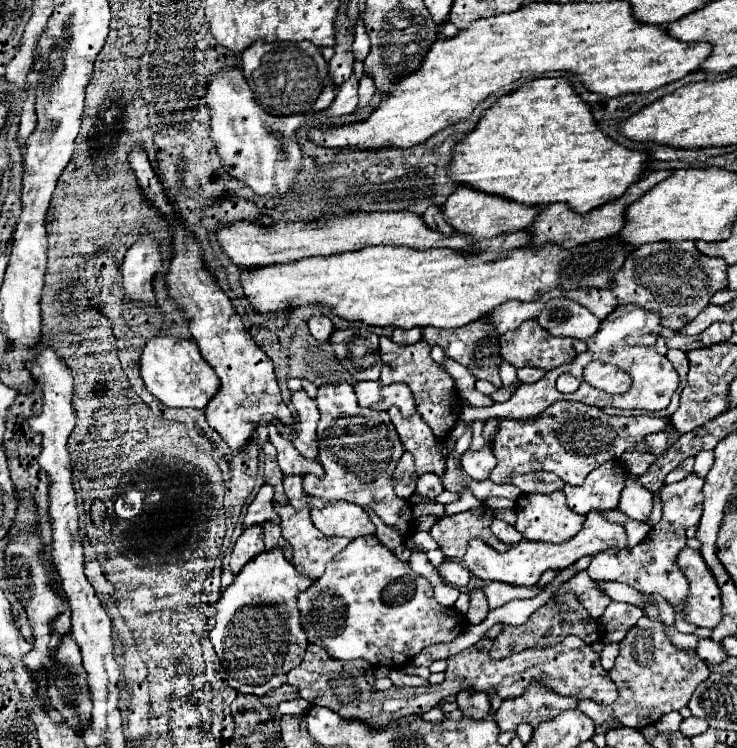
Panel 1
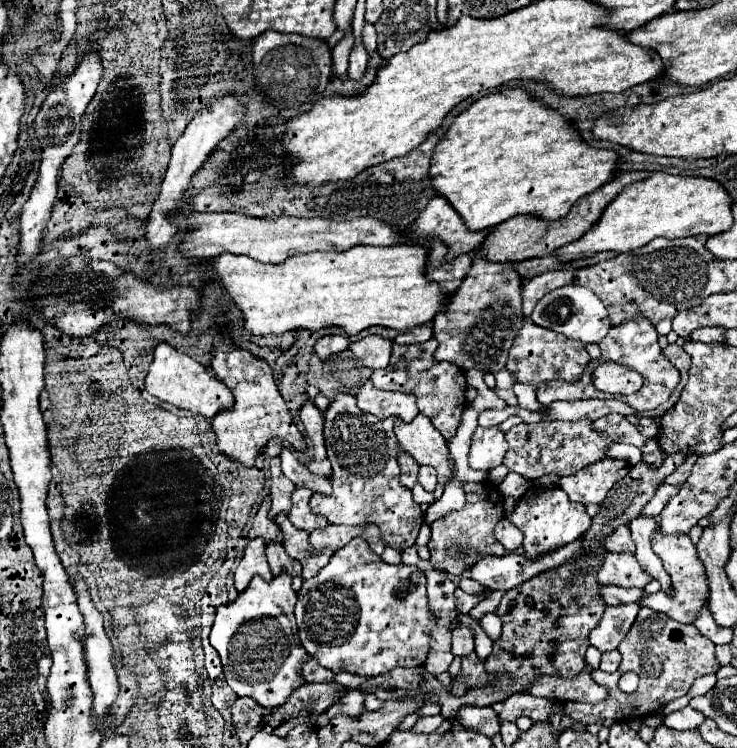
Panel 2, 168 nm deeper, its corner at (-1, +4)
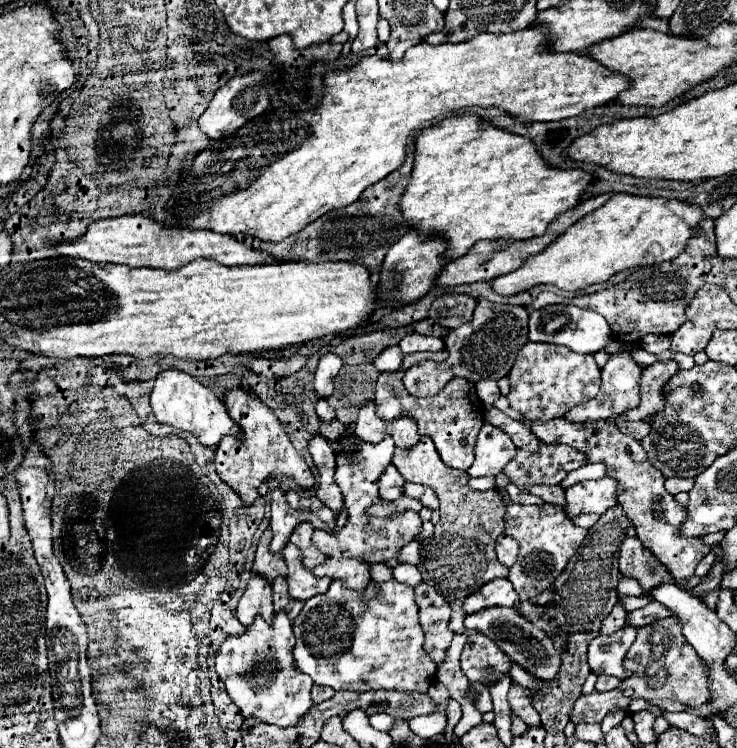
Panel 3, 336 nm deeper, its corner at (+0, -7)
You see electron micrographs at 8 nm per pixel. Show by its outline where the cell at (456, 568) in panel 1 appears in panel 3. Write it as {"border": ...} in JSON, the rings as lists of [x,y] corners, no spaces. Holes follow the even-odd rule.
{"border":[[[500,606],[486,608],[484,612],[476,612],[472,616],[466,616],[464,626],[486,634],[502,652],[506,652],[518,666],[522,666],[534,678],[552,682],[560,674],[560,652],[554,648],[554,644],[546,636],[546,632],[536,628],[524,616],[520,616],[516,612],[516,608],[500,608]]]}

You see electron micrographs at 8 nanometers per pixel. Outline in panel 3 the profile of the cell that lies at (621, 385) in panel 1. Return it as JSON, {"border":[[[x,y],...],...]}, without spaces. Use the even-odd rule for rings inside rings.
{"border":[[[674,360],[666,362],[654,362],[642,370],[642,384],[640,384],[640,396],[642,402],[638,408],[624,412],[626,418],[632,420],[648,420],[652,414],[656,414],[660,408],[664,408],[664,384],[676,374],[678,364]]]}

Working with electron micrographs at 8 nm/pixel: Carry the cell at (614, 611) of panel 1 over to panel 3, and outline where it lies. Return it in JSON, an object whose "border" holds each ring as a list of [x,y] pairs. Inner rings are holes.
{"border":[[[626,626],[624,630],[612,634],[612,636],[596,636],[590,642],[588,648],[588,664],[592,668],[594,674],[608,674],[608,676],[616,676],[616,678],[624,678],[628,672],[622,666],[622,660],[628,652],[628,648],[632,646],[636,638],[636,628],[634,626]]]}

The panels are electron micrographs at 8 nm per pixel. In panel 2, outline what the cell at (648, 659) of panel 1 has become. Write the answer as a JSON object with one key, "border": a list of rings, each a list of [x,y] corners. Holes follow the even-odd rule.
{"border":[[[641,607],[637,621],[625,635],[625,639],[619,643],[619,653],[623,655],[621,669],[633,669],[639,677],[639,689],[635,693],[623,693],[617,687],[619,675],[617,673],[603,673],[603,671],[591,671],[593,681],[605,685],[609,689],[609,697],[601,705],[585,705],[585,703],[565,703],[565,715],[569,715],[575,721],[583,721],[585,725],[613,719],[613,721],[635,721],[635,719],[647,719],[649,715],[659,713],[661,707],[665,707],[669,701],[677,697],[685,697],[693,685],[693,681],[707,673],[717,673],[719,663],[715,661],[715,645],[703,637],[695,625],[681,625],[665,613],[657,613],[651,609]]]}

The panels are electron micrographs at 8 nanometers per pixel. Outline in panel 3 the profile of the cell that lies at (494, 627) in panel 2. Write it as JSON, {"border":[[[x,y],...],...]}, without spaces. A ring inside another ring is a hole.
{"border":[[[512,664],[512,670],[510,670],[510,676],[516,684],[524,686],[524,688],[530,688],[532,692],[540,692],[540,682],[536,682],[534,676],[530,676],[526,670],[522,670],[518,664]]]}

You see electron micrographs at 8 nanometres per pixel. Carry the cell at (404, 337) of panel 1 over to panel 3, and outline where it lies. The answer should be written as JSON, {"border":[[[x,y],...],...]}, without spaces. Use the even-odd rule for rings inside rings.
{"border":[[[410,334],[398,346],[402,348],[404,354],[414,354],[414,352],[422,352],[422,350],[444,350],[444,338]]]}

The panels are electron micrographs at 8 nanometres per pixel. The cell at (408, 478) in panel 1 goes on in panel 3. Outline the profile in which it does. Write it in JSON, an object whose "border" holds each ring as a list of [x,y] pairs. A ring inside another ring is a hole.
{"border":[[[390,464],[380,480],[378,480],[378,486],[380,486],[380,498],[382,500],[398,500],[402,496],[402,486],[404,486],[404,478],[400,476],[400,472],[396,472],[396,468]]]}

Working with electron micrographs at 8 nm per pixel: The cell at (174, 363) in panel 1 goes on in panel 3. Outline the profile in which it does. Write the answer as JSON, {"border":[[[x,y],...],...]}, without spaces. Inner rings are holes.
{"border":[[[180,370],[160,372],[150,396],[150,404],[160,424],[168,424],[194,434],[202,446],[216,448],[224,436],[240,434],[240,426],[228,416],[224,402],[218,400],[210,388],[206,388],[186,372],[180,372]]]}

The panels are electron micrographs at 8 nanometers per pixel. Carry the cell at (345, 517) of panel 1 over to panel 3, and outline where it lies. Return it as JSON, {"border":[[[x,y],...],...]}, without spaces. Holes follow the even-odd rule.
{"border":[[[326,560],[312,572],[316,578],[326,576],[330,580],[340,580],[346,588],[356,590],[358,594],[364,594],[364,588],[370,582],[370,566],[360,564],[360,560]]]}

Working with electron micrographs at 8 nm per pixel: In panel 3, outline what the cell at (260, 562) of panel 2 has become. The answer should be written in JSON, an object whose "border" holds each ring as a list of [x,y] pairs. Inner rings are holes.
{"border":[[[252,576],[248,588],[238,604],[238,620],[244,626],[250,626],[256,616],[262,616],[268,624],[272,624],[272,586],[268,580],[260,580],[260,576]]]}

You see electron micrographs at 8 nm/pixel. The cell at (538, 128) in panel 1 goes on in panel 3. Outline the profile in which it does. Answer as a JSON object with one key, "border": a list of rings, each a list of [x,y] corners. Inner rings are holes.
{"border":[[[454,116],[438,120],[416,136],[416,156],[410,184],[400,198],[400,212],[406,224],[424,236],[442,236],[446,240],[444,258],[464,256],[478,240],[526,240],[546,232],[546,226],[568,208],[574,208],[592,182],[586,170],[548,168],[536,146],[524,136],[512,136],[476,116]]]}

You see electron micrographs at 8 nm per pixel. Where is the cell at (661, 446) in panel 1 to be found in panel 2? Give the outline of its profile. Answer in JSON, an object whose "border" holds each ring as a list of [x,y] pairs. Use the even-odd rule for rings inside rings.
{"border":[[[627,417],[641,435],[645,435],[647,439],[655,439],[657,433],[659,433],[659,425],[655,423],[655,419],[649,419],[649,417]]]}

